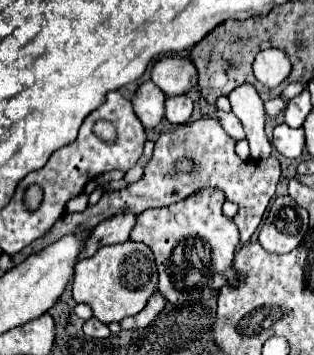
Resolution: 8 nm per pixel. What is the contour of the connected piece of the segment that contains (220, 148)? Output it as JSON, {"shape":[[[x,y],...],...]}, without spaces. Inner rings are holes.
{"shape":[[[203,117],[199,121],[173,127],[171,131],[163,133],[155,141],[153,159],[145,167],[145,175],[143,175],[141,181],[137,181],[133,185],[127,185],[125,189],[105,193],[99,199],[99,203],[89,205],[81,213],[63,215],[55,223],[55,227],[51,227],[51,231],[45,237],[31,243],[29,251],[37,253],[37,251],[45,249],[53,241],[59,241],[61,237],[65,237],[69,233],[89,231],[95,225],[99,225],[103,219],[115,217],[115,213],[119,213],[119,211],[135,211],[135,215],[137,215],[137,213],[141,213],[145,209],[151,209],[151,207],[165,207],[165,205],[177,203],[177,201],[185,199],[187,195],[193,195],[195,191],[199,191],[203,187],[219,187],[225,193],[227,201],[239,205],[239,211],[233,217],[233,221],[239,227],[241,243],[249,241],[251,235],[255,233],[255,229],[259,227],[259,223],[263,219],[263,213],[265,213],[265,209],[267,209],[271,198],[275,194],[281,176],[281,167],[279,161],[274,157],[267,157],[267,159],[261,159],[261,161],[255,161],[255,159],[241,161],[239,155],[235,153],[235,143],[237,141],[231,139],[221,129],[221,125],[211,117]],[[177,159],[193,161],[193,171],[189,171],[189,173],[179,171],[177,173],[175,171],[175,161]],[[53,229],[55,229],[55,235],[53,235]]]}

